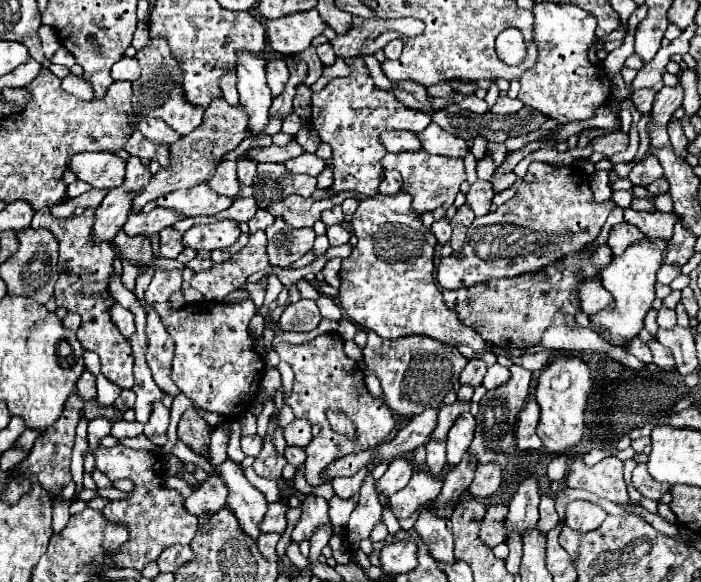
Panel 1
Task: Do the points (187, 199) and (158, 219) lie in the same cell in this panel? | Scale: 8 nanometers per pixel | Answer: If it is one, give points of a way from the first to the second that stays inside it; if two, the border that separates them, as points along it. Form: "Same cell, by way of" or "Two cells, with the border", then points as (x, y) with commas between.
Two cells, with the border (158, 207), (163, 207), (167, 210), (172, 210), (172, 213), (179, 215), (181, 218)

